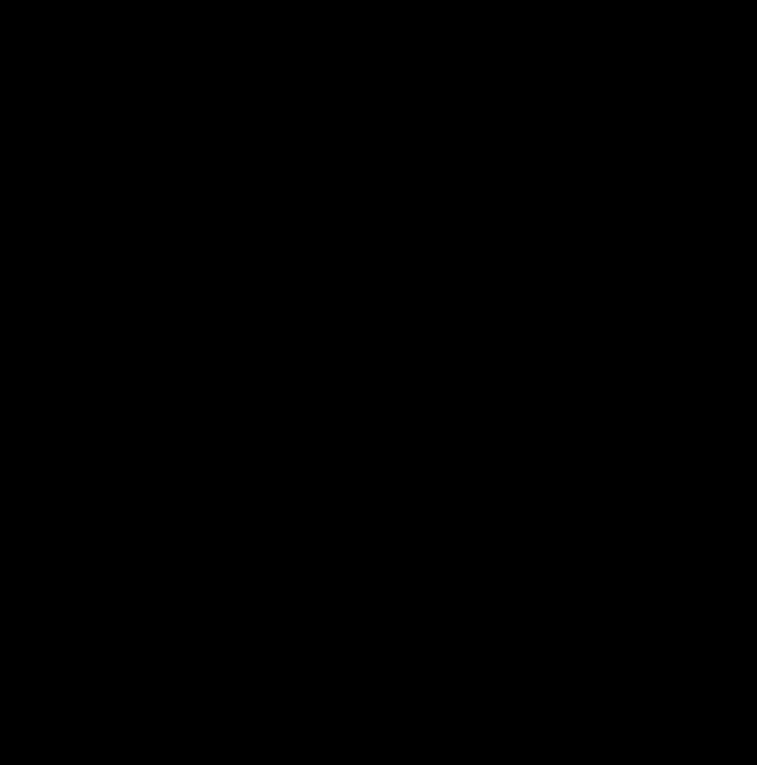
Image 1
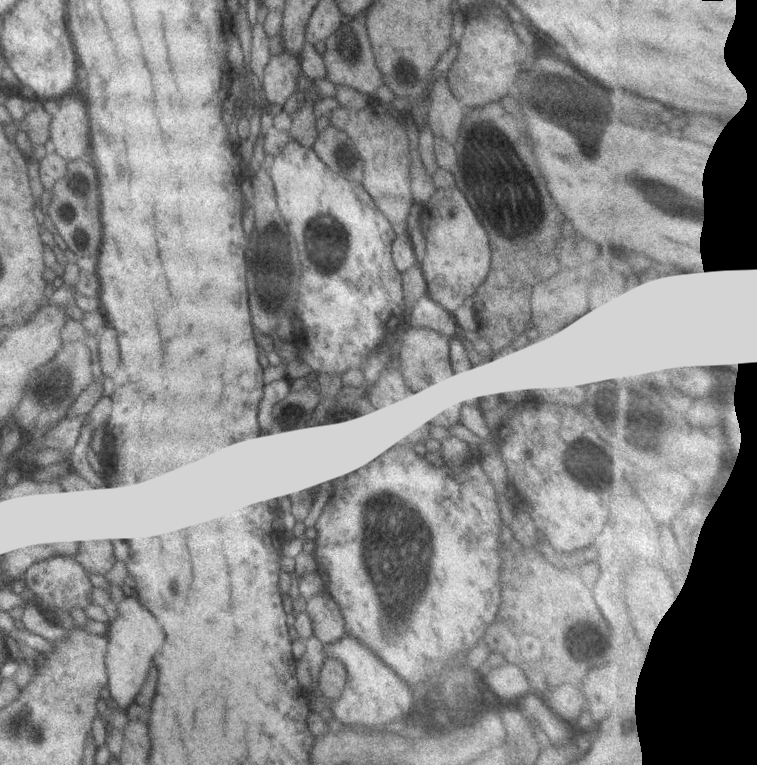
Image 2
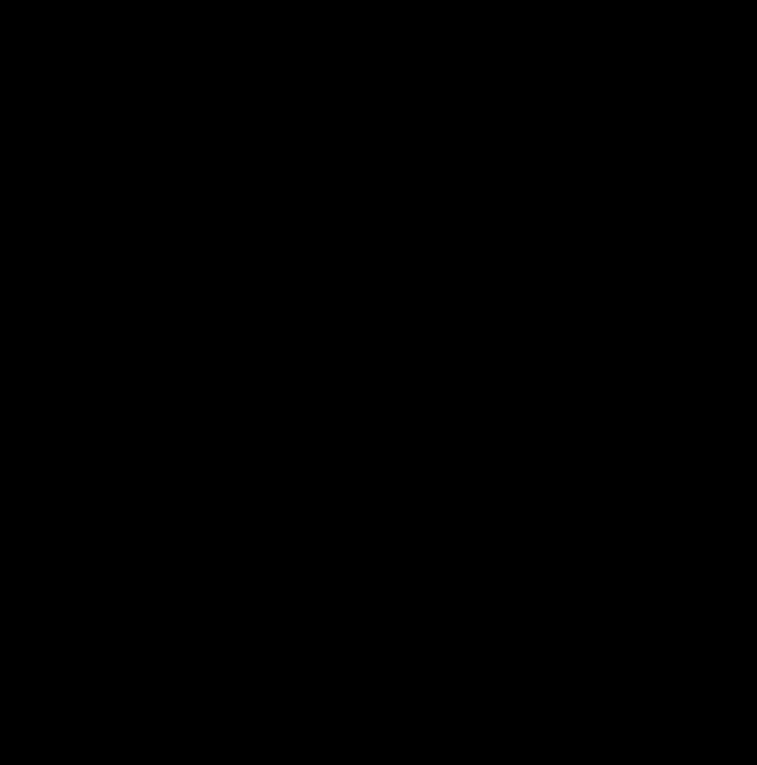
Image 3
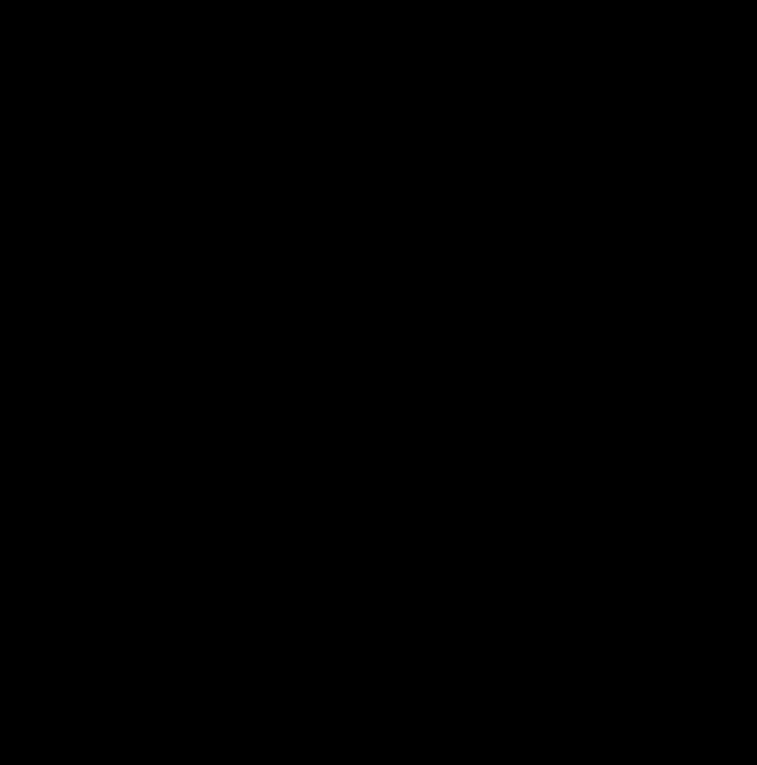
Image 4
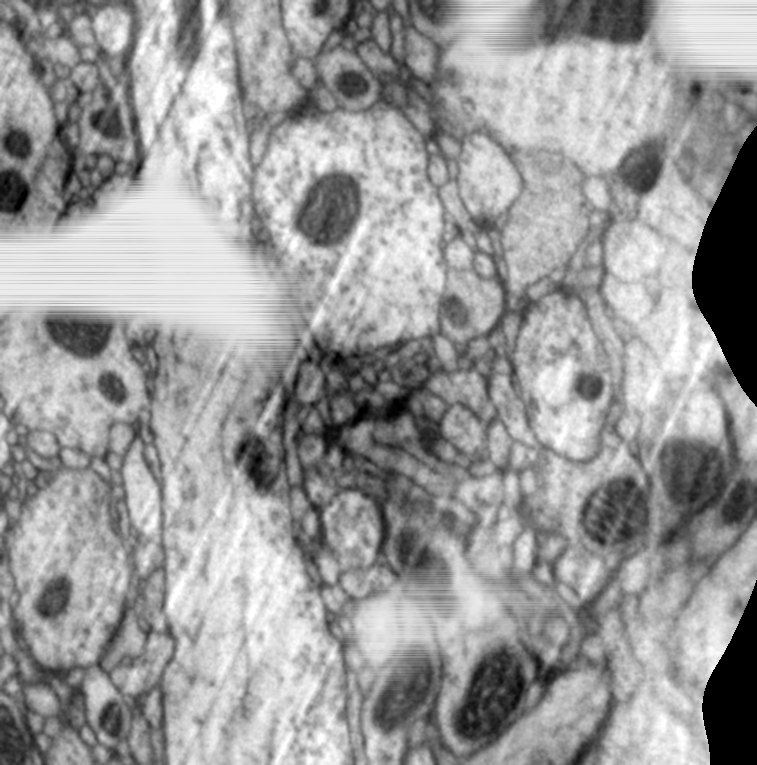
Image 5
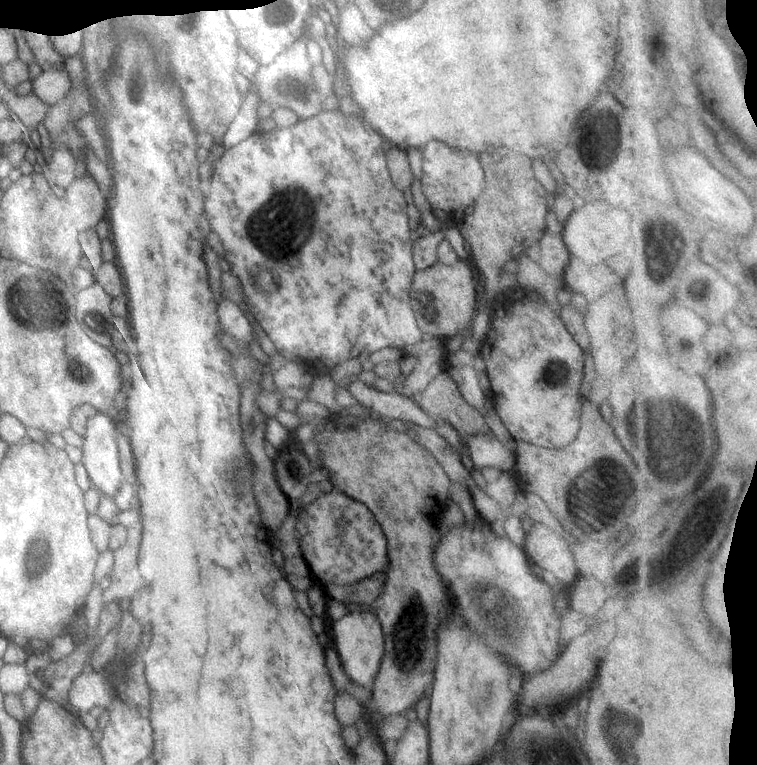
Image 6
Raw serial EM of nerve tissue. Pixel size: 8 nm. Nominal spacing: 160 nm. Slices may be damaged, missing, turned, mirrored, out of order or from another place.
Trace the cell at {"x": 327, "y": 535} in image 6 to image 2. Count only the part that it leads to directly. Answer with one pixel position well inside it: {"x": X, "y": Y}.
{"x": 327, "y": 627}

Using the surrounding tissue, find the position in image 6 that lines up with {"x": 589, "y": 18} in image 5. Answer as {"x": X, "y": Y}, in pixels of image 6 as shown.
{"x": 550, "y": 7}

